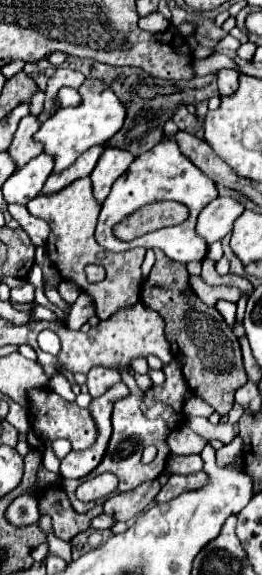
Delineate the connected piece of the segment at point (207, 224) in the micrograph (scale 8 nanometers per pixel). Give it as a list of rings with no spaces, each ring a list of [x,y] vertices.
[[[216,197],[198,217],[198,233],[210,243],[220,241],[232,231],[234,221],[244,213],[244,205],[232,197]]]

